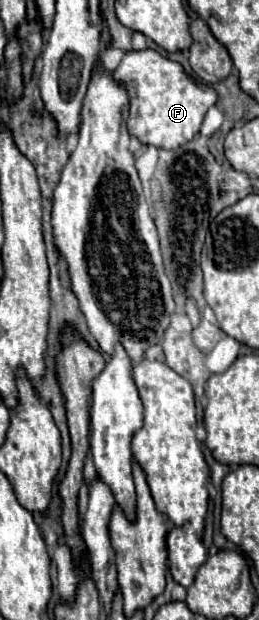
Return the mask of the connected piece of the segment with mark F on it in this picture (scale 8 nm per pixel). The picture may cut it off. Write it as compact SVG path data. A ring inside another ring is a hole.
M153 49L125 53L119 67L113 71L113 79L123 85L129 95L129 133L143 145L159 149L179 149L189 143L199 133L207 109L217 101L212 86L197 83L179 63L169 61Z

